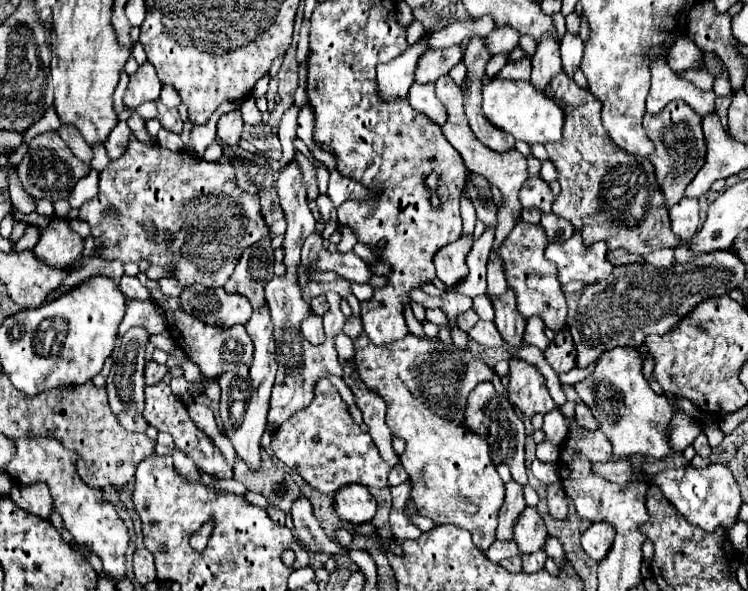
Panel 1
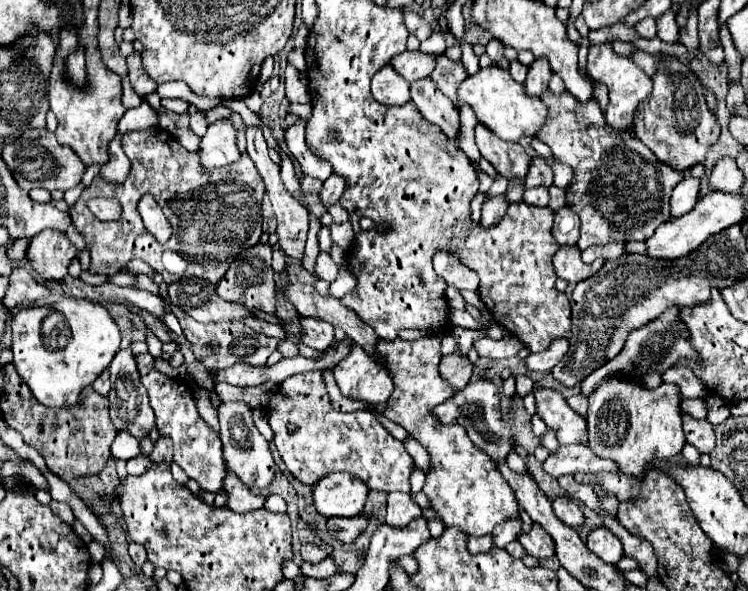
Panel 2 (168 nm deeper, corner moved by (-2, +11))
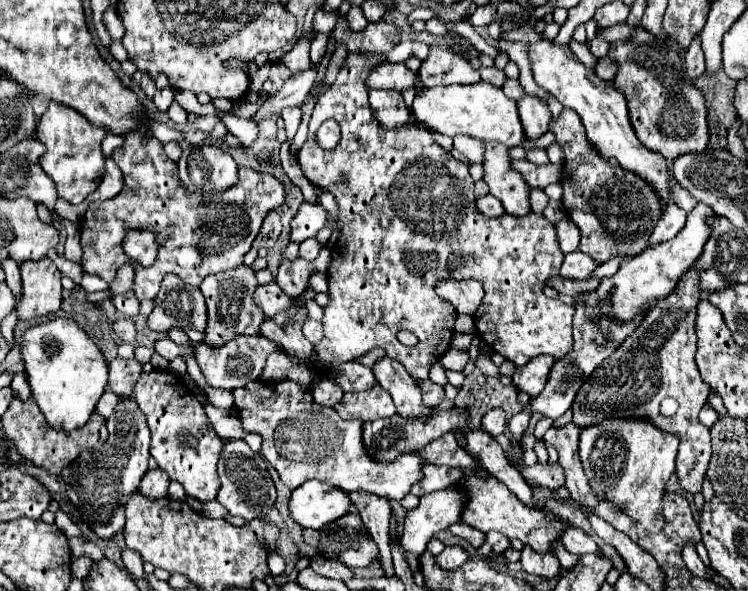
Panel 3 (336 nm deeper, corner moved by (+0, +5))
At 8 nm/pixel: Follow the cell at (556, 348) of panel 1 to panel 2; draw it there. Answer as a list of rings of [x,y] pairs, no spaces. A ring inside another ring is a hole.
[[[557,339],[545,351],[531,353],[525,359],[525,367],[529,371],[535,371],[535,373],[549,373],[561,361],[561,357],[567,353],[567,349],[569,349],[569,341],[567,339]]]

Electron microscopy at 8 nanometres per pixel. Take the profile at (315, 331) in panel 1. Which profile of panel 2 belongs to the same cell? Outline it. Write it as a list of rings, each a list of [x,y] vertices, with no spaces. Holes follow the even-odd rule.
[[[301,317],[299,319],[299,337],[307,347],[317,351],[325,351],[333,341],[333,325],[321,321],[317,317]]]

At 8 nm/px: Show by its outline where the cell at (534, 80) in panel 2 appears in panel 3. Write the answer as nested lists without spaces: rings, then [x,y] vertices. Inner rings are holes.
[[[525,93],[517,101],[517,105],[519,105],[519,117],[523,123],[525,135],[529,139],[541,137],[543,133],[547,133],[547,125],[551,121],[551,111],[543,99],[539,99],[537,95]]]

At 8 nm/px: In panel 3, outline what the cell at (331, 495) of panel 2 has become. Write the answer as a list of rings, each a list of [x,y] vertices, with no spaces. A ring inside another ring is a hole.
[[[313,479],[291,493],[289,511],[301,527],[321,529],[323,525],[347,515],[351,505],[349,493]]]

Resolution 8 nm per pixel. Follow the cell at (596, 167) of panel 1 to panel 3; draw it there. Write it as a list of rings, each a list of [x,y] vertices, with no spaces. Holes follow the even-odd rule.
[[[563,109],[557,119],[551,119],[549,131],[555,133],[555,143],[565,153],[563,167],[563,205],[569,217],[581,231],[579,251],[591,255],[595,261],[605,263],[613,255],[639,255],[647,247],[647,239],[651,237],[651,229],[663,217],[665,203],[655,195],[655,189],[639,175],[631,175],[631,171],[623,171],[623,167],[613,165],[599,157],[595,147],[587,143],[587,135],[583,131],[583,123],[579,115],[571,109]]]

